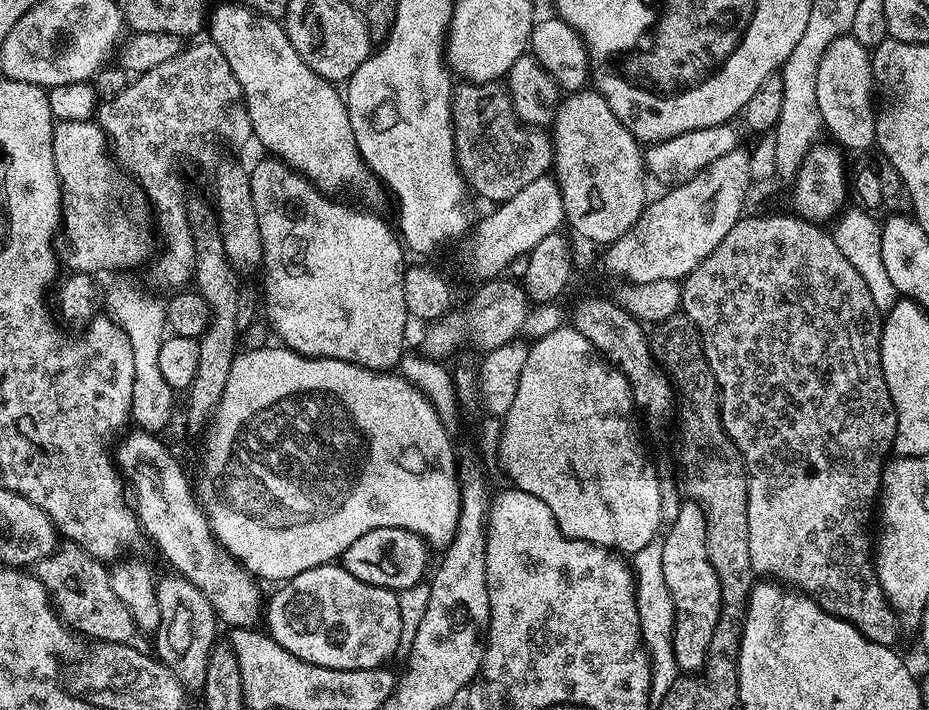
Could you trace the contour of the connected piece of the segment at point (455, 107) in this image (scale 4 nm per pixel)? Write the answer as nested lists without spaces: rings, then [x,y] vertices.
[[[457,83],[452,89],[452,129],[464,183],[484,200],[503,202],[514,198],[530,182],[549,175],[553,167],[551,135],[520,121],[503,83]]]

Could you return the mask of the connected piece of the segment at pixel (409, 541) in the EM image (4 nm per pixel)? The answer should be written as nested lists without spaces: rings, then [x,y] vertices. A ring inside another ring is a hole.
[[[379,528],[370,530],[370,534],[362,534],[354,546],[347,548],[342,557],[342,567],[362,582],[399,590],[419,584],[425,579],[429,571],[428,555],[428,543],[418,534],[401,528]]]

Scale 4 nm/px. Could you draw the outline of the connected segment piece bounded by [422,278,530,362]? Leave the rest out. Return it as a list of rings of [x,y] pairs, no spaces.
[[[497,278],[483,281],[479,287],[464,316],[449,314],[427,325],[428,333],[424,336],[422,347],[424,355],[436,361],[447,361],[447,356],[454,355],[467,342],[468,332],[476,339],[481,353],[498,350],[498,346],[506,346],[506,342],[521,335],[530,309],[530,299],[524,284],[519,279]]]

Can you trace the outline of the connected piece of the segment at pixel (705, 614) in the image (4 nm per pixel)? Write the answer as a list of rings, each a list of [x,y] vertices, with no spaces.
[[[684,502],[680,505],[678,518],[667,525],[668,533],[666,528],[662,536],[662,575],[666,578],[666,590],[670,590],[670,598],[674,602],[672,649],[676,667],[684,674],[696,674],[703,669],[722,606],[718,574],[714,574],[714,566],[710,566],[708,557],[707,521],[700,505]]]

